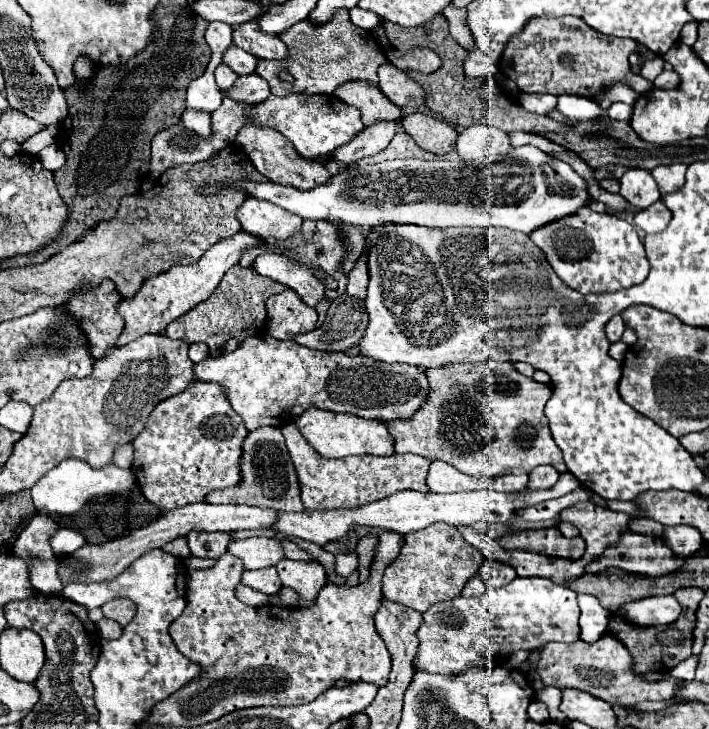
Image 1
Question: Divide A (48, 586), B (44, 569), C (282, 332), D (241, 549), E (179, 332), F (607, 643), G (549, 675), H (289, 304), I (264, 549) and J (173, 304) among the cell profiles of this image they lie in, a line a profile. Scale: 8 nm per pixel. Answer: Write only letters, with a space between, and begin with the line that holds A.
A B
C H
D I
E
F G
J

